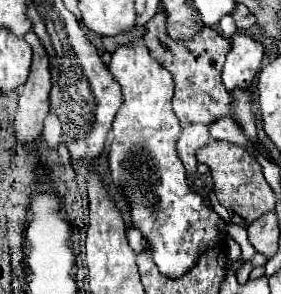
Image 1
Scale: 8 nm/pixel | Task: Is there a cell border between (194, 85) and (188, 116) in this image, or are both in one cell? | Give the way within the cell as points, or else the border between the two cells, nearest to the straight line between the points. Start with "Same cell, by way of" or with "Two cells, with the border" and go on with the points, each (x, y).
Same cell, by way of (192, 101)

